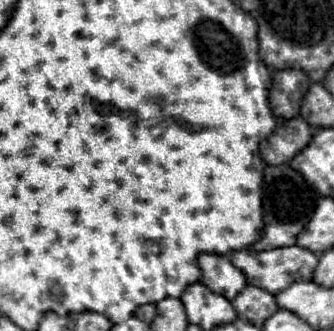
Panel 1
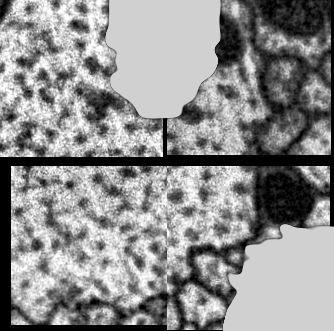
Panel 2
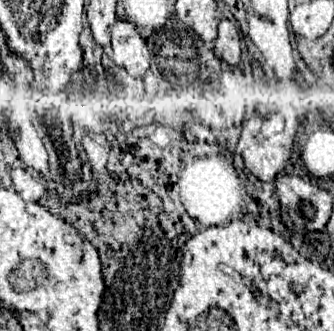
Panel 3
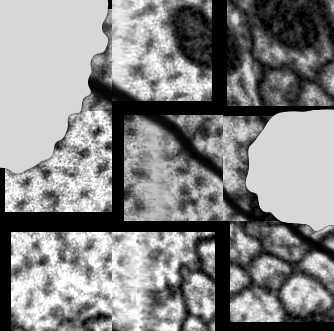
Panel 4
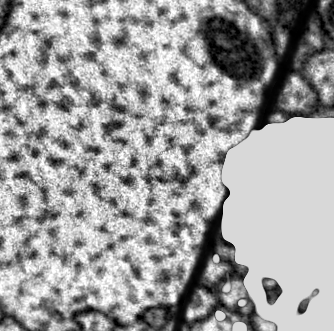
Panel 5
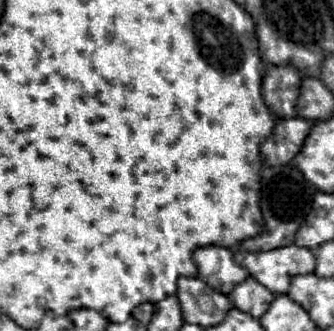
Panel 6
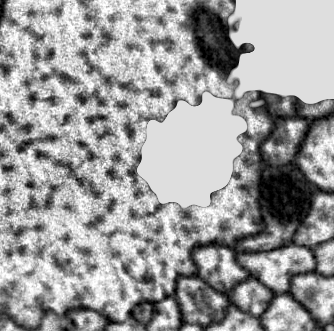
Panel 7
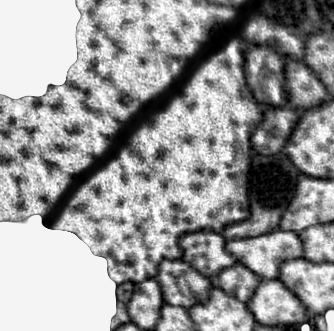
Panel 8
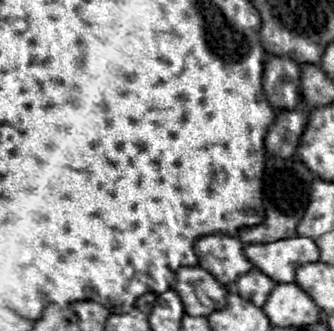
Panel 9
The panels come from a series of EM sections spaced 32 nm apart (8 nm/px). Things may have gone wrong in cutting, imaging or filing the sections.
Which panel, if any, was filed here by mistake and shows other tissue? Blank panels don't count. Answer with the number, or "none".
3

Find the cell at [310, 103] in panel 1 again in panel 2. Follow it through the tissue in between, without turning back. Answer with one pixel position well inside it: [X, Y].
[314, 96]

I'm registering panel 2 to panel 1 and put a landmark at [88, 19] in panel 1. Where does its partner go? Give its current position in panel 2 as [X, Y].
[84, 10]

